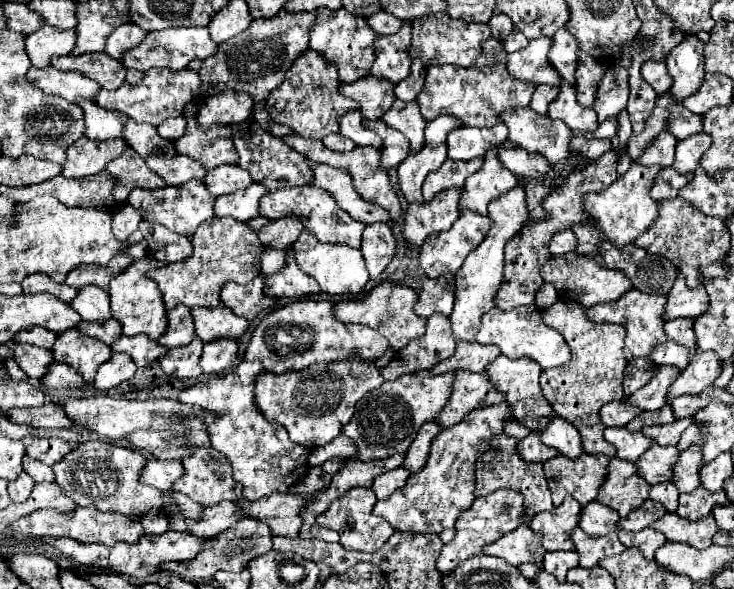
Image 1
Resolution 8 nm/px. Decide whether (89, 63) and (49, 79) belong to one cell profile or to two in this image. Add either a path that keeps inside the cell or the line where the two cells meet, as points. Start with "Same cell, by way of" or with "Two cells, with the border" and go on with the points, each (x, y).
Two cells, with the border (50, 65), (63, 72), (80, 72), (92, 81), (98, 82), (101, 88)

